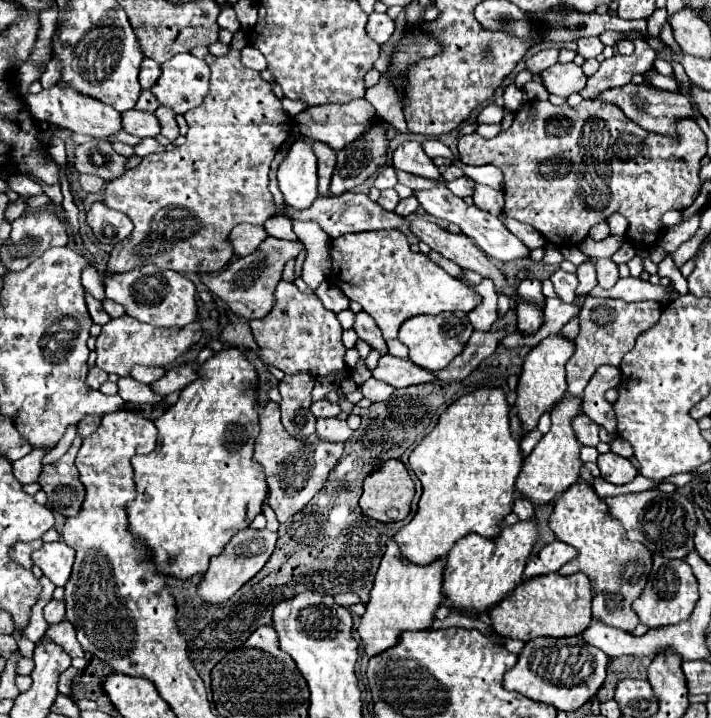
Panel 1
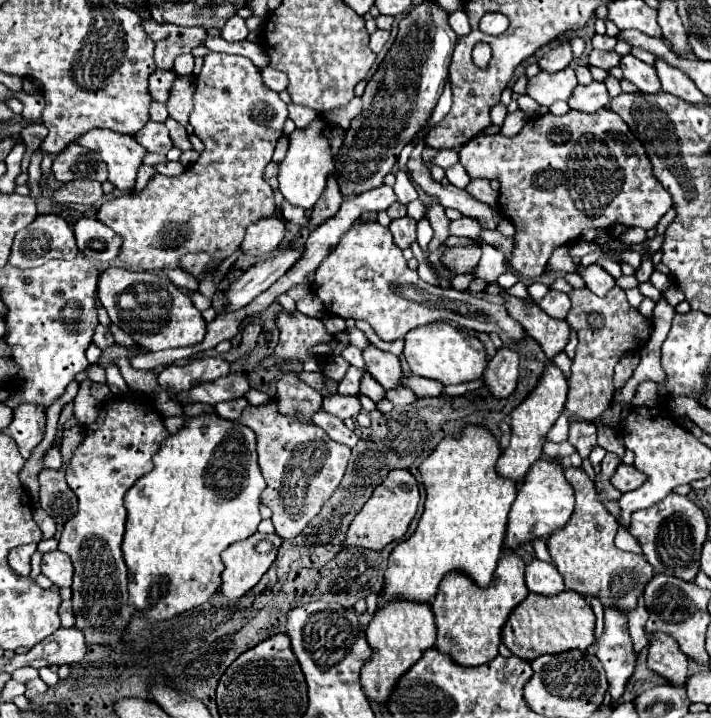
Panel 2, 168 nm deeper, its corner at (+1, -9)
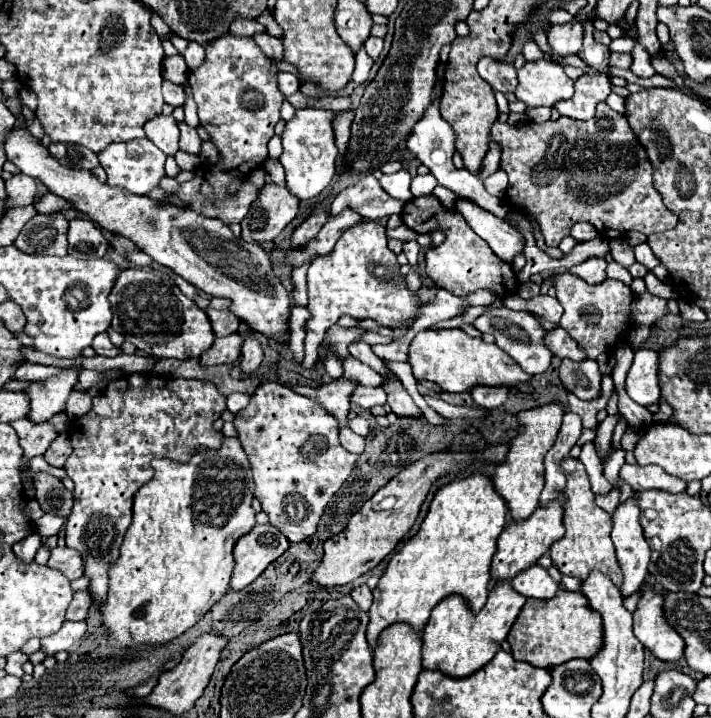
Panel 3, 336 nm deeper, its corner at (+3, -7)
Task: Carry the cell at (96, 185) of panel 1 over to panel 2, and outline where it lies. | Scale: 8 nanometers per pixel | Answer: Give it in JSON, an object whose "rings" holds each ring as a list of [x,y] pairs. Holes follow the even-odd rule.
{"rings":[[[76,179],[65,183],[53,195],[58,203],[77,203],[80,205],[96,205],[104,199],[102,185],[94,179]]]}

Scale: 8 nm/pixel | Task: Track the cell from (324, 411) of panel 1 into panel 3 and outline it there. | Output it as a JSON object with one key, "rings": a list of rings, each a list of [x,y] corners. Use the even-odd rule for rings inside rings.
{"rings":[[[358,387],[352,395],[352,403],[360,407],[374,407],[374,405],[386,405],[386,391],[382,387]]]}

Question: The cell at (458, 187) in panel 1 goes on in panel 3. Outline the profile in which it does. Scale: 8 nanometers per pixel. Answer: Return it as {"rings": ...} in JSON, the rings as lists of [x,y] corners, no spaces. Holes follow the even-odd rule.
{"rings":[[[490,143],[490,149],[488,149],[488,153],[486,153],[486,157],[484,157],[484,167],[482,167],[482,171],[480,171],[480,179],[486,179],[488,175],[492,175],[496,169],[500,167],[500,147],[496,145],[496,143]]]}

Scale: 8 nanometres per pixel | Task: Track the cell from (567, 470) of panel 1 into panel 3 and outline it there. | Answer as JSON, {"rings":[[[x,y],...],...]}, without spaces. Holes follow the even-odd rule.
{"rings":[[[562,495],[560,499],[556,499],[556,503],[552,507],[538,507],[538,511],[534,511],[530,515],[530,519],[526,519],[524,523],[508,523],[502,531],[502,535],[498,537],[498,549],[492,557],[492,565],[490,565],[490,575],[494,581],[510,581],[514,579],[520,571],[532,567],[538,563],[538,559],[558,541],[564,537],[564,525],[562,525]]]}

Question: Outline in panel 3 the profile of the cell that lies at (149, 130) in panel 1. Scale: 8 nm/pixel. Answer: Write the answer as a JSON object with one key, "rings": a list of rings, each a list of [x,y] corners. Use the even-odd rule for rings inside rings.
{"rings":[[[172,115],[154,117],[144,125],[144,131],[146,131],[146,137],[166,155],[174,155],[180,149],[178,147],[180,129],[178,129],[178,121]]]}

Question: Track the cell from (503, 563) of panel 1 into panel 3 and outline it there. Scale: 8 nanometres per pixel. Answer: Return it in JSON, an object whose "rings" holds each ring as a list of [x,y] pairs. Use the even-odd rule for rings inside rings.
{"rings":[[[500,583],[500,587],[494,587],[488,595],[486,605],[476,615],[468,609],[468,603],[462,597],[454,595],[444,599],[434,607],[430,621],[422,633],[422,669],[434,669],[454,679],[476,673],[500,651],[500,643],[506,639],[524,601],[526,599],[522,595],[516,595],[516,591],[512,591],[510,583]]]}

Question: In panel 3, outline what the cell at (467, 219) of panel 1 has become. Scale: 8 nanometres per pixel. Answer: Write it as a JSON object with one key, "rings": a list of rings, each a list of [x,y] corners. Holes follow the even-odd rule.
{"rings":[[[400,169],[398,173],[392,173],[392,175],[382,175],[380,177],[380,185],[382,189],[394,197],[394,199],[400,199],[404,203],[410,201],[413,198],[410,191],[410,184],[412,177],[406,169]]]}

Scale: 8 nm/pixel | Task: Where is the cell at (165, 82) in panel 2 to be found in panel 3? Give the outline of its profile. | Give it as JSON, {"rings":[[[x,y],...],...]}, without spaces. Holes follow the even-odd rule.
{"rings":[[[164,81],[162,83],[162,95],[164,95],[164,101],[170,103],[170,105],[174,105],[174,107],[184,107],[184,103],[186,103],[184,87],[174,85],[170,81]]]}

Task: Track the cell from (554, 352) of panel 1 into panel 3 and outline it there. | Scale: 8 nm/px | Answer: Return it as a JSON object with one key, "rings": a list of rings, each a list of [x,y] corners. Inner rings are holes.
{"rings":[[[556,403],[536,407],[530,411],[522,411],[518,415],[522,429],[510,441],[508,459],[496,469],[496,473],[492,477],[494,489],[506,501],[512,521],[528,519],[538,507],[538,497],[540,497],[540,491],[544,487],[544,455],[552,447],[552,443],[556,441],[556,435],[558,435],[560,423],[562,423],[562,415],[564,415],[564,411]]]}

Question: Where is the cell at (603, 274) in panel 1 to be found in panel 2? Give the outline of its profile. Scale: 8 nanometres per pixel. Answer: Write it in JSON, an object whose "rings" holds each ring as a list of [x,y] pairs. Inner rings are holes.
{"rings":[[[590,265],[590,267],[582,269],[580,275],[584,277],[586,287],[588,287],[592,293],[596,293],[598,297],[604,297],[604,295],[616,285],[614,277],[612,277],[610,273],[606,273],[600,265]]]}

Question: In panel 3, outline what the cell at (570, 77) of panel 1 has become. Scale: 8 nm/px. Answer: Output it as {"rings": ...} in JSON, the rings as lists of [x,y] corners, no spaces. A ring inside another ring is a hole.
{"rings":[[[538,59],[518,69],[516,99],[526,107],[552,107],[556,101],[574,95],[574,81],[564,73],[560,63]]]}

